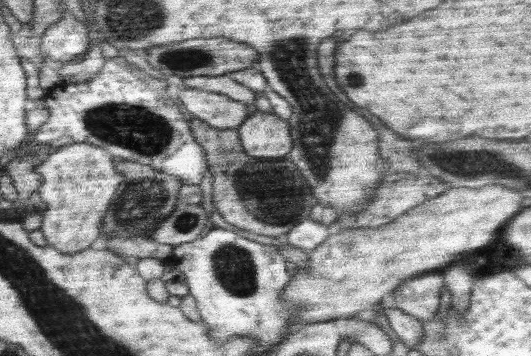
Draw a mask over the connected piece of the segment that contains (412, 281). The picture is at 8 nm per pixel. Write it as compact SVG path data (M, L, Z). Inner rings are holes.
M428 271L426 273L419 273L410 278L406 278L401 286L398 286L392 293L396 298L396 308L406 312L410 316L414 316L419 321L430 320L434 318L440 306L440 294L442 287L445 286L440 271Z

